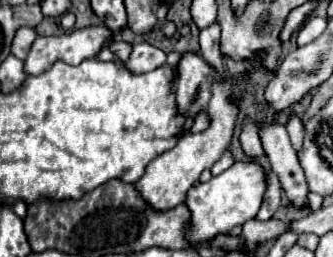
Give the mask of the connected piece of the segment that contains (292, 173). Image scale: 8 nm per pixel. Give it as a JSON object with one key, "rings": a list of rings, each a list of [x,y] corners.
{"rings":[[[267,125],[261,129],[259,133],[263,149],[269,157],[271,169],[277,173],[281,187],[285,189],[289,203],[297,205],[297,207],[305,207],[307,205],[307,181],[303,175],[303,169],[299,165],[297,153],[291,147],[289,141],[289,133],[283,125]]]}

